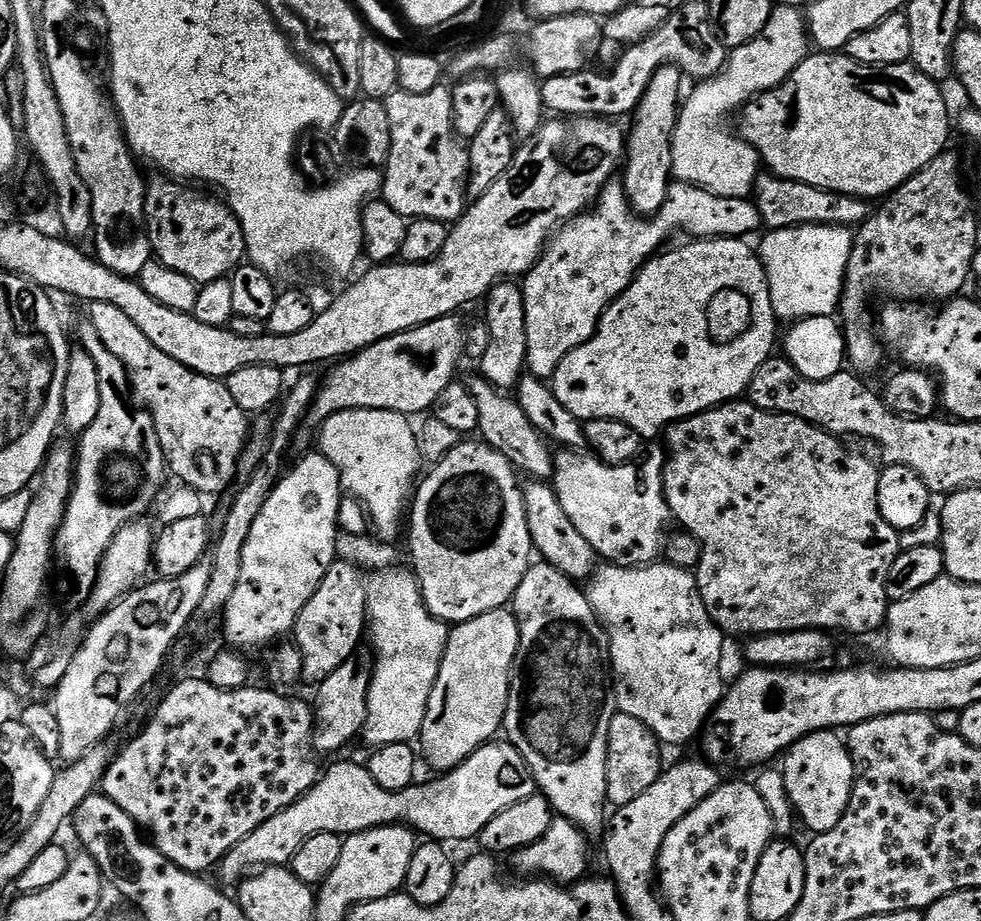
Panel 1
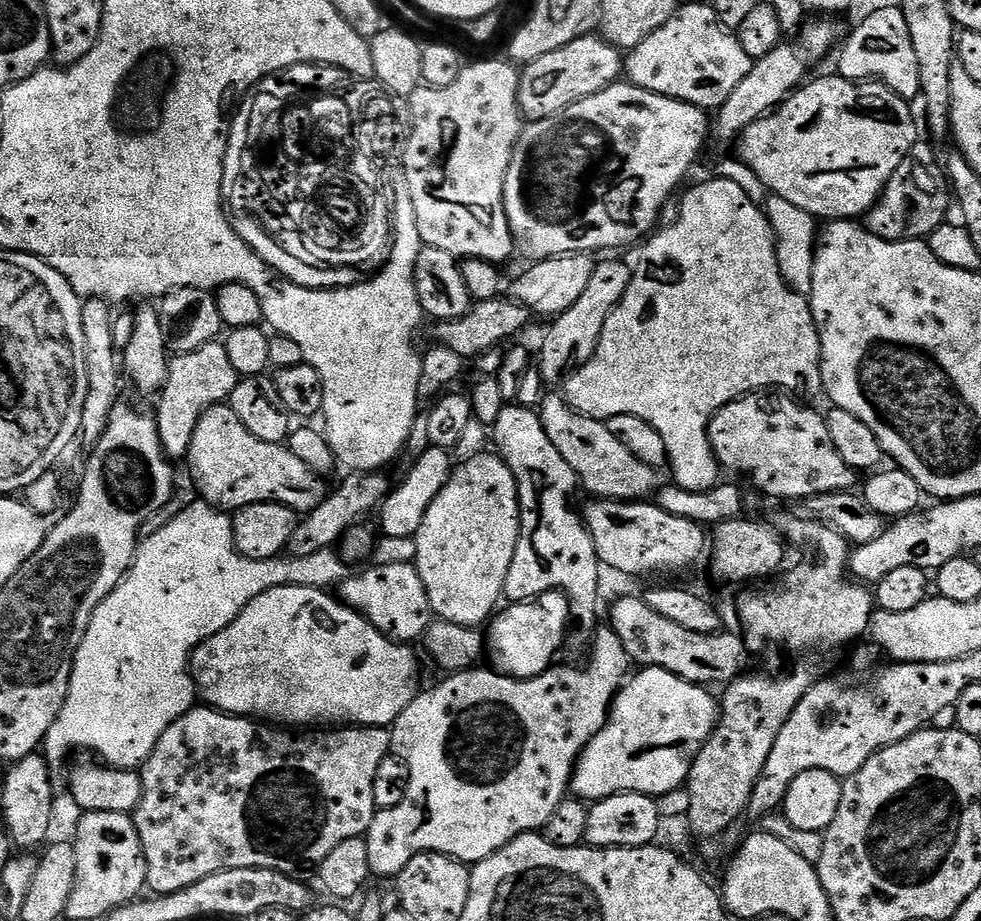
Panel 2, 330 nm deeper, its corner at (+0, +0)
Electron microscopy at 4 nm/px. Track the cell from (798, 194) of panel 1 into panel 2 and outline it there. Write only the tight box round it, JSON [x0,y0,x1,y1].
[866,142,950,240]

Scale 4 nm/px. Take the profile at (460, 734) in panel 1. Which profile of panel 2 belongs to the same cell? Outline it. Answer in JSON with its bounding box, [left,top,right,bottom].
[486,592,570,680]

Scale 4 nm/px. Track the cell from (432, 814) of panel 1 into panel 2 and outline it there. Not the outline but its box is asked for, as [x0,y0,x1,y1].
[570,667,718,802]

